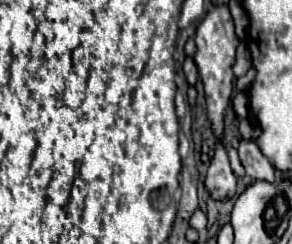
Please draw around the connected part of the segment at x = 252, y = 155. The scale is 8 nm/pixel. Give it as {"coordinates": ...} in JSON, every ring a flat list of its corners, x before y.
{"coordinates":[[242,139,240,147,238,147,238,155,240,155,240,161,242,161,244,169,246,169,246,175,250,175,254,181,266,181,266,183,274,183,276,181,274,167,258,151,258,147,256,147,254,141]]}

